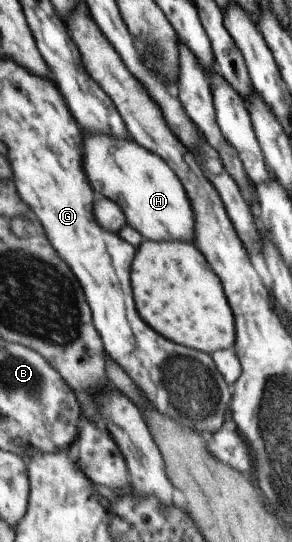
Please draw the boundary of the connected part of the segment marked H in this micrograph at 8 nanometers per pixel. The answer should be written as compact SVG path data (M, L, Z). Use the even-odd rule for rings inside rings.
M83 134L85 156L89 158L87 176L104 197L113 199L122 208L126 224L141 234L143 240L191 242L195 222L189 195L171 168L149 150L137 146L133 140L119 140L107 134Z

